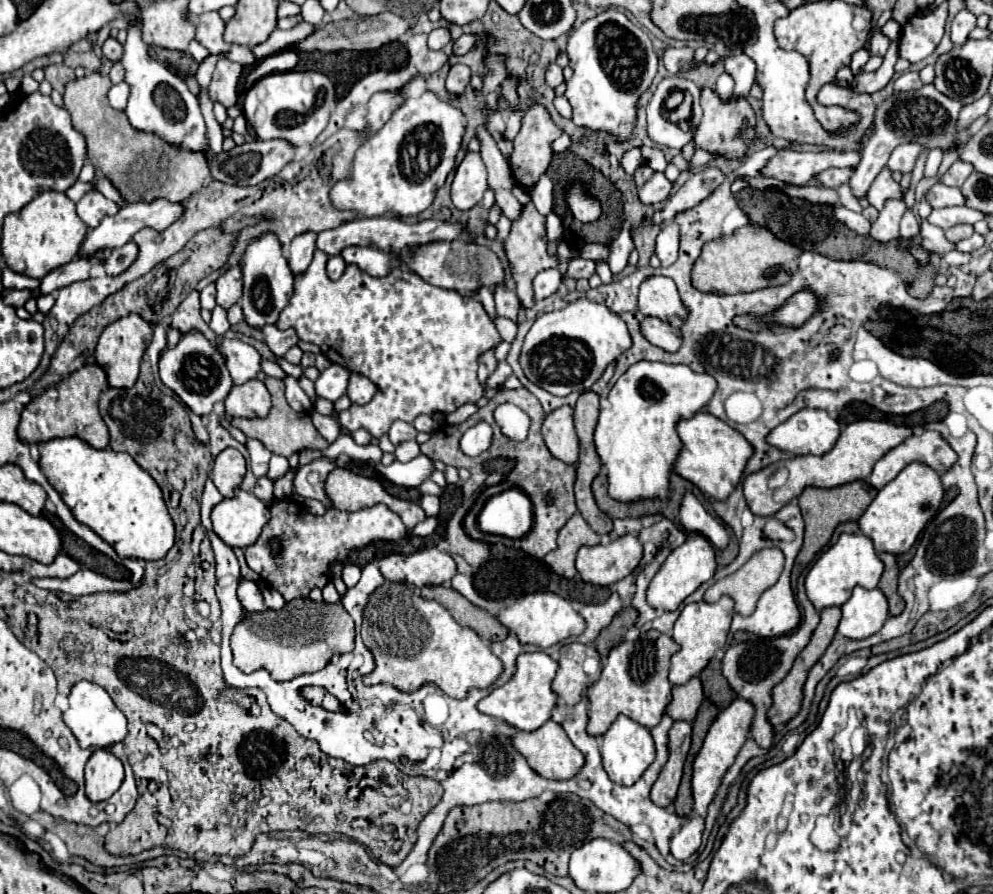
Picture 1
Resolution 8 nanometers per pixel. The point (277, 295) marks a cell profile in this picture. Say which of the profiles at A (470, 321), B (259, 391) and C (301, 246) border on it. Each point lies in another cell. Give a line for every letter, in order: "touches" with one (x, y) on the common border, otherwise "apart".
A: touches (288, 300)
B: apart
C: touches (288, 263)

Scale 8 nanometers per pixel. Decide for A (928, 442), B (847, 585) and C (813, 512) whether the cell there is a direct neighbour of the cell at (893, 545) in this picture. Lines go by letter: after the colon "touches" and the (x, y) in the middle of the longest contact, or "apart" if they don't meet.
A: touches (907, 465)
B: touches (871, 540)
C: touches (868, 506)

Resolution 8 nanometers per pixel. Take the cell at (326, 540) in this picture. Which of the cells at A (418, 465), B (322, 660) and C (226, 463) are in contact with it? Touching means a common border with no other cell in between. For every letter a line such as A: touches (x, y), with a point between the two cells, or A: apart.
A: apart
B: touches (296, 598)
C: apart

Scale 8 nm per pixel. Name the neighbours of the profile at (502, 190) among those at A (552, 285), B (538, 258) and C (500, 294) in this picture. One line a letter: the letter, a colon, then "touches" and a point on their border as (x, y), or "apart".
A: apart
B: touches (520, 214)
C: apart

